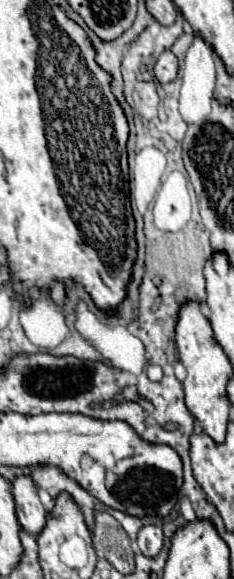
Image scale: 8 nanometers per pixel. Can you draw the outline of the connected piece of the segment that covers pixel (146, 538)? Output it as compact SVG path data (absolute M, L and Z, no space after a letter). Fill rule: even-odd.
M146 525L138 533L138 547L146 557L156 557L162 551L164 545L164 533L162 527Z

